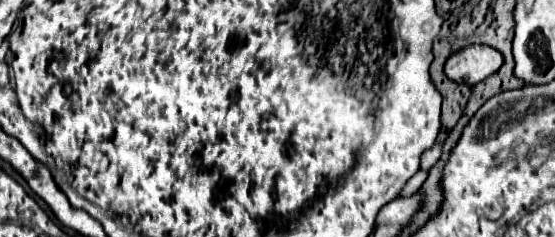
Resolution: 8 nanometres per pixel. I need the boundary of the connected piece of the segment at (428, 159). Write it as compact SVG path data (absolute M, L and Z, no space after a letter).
M435 144L432 148L422 154L420 169L428 171L441 158L441 147Z

